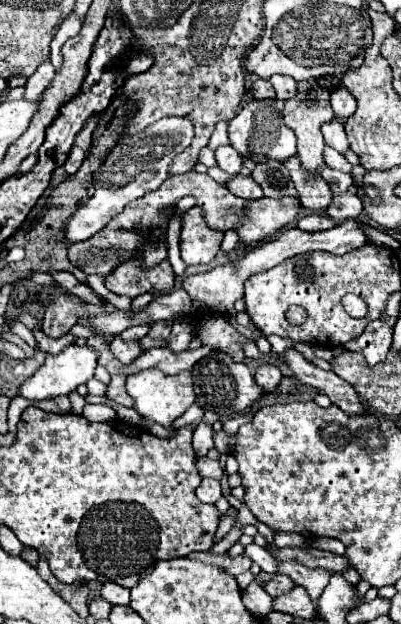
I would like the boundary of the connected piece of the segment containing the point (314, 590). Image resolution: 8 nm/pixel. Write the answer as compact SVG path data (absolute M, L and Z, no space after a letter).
M277 561L277 573L291 577L297 585L303 585L311 595L313 603L317 603L317 597L321 595L331 577L331 571L327 569L309 569L297 561Z

